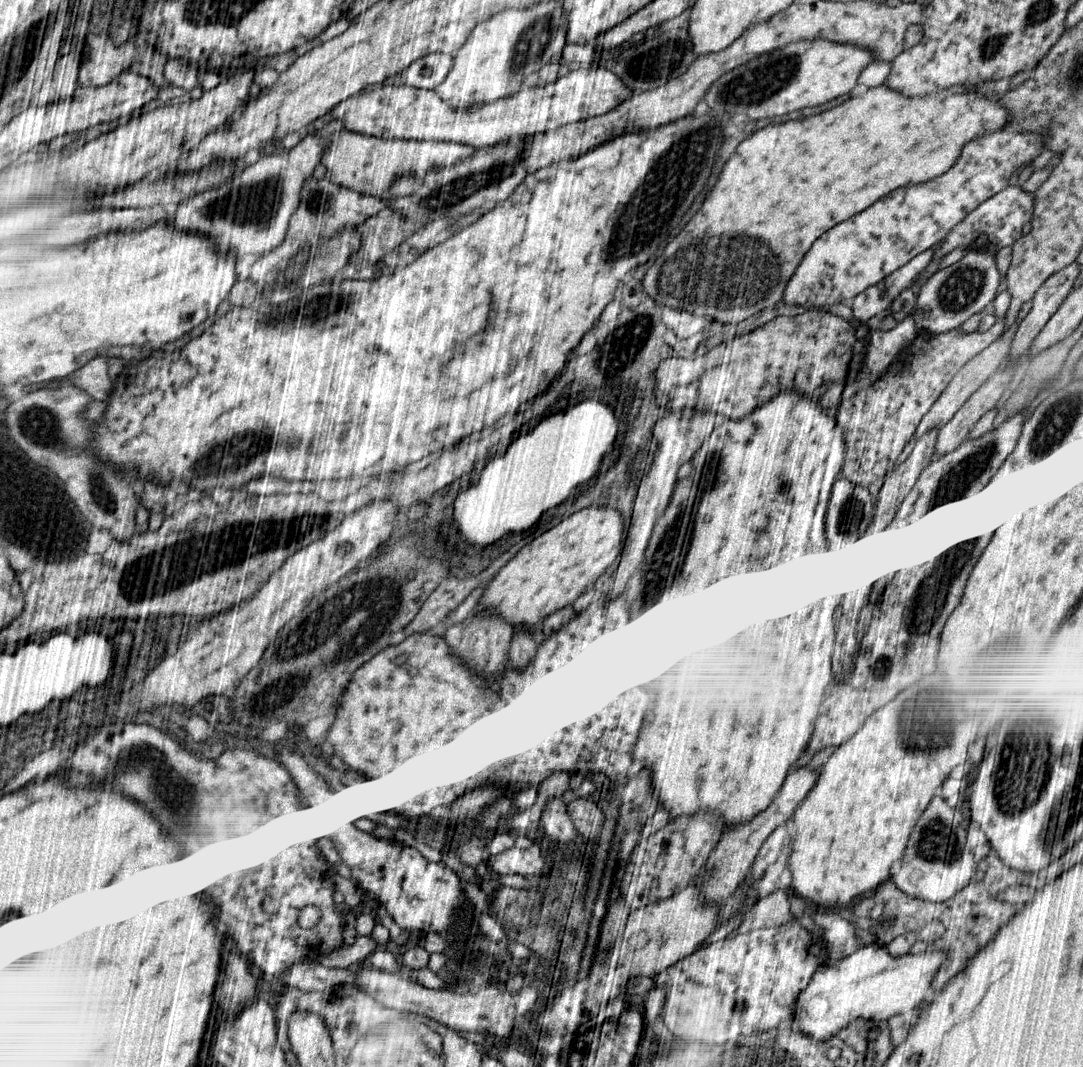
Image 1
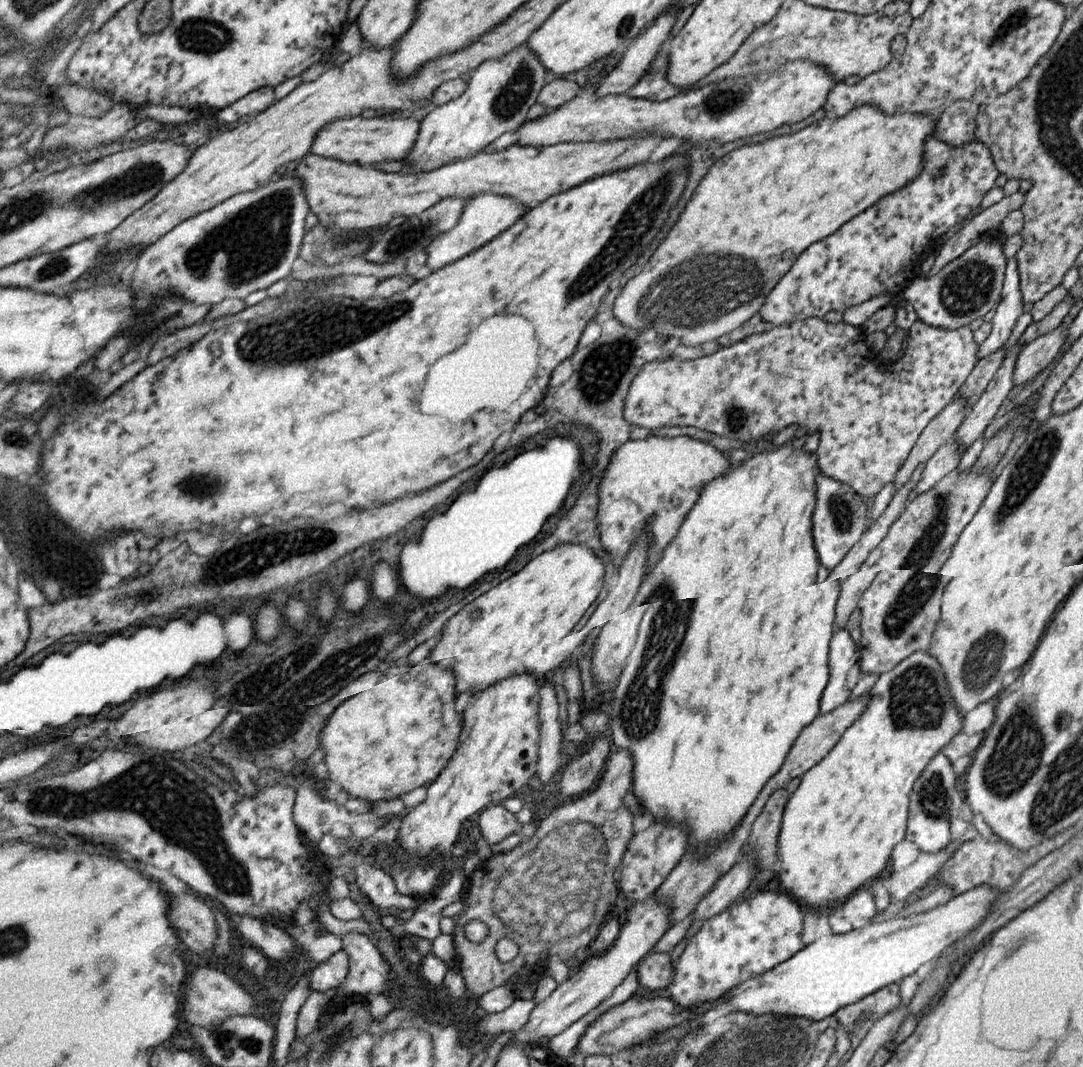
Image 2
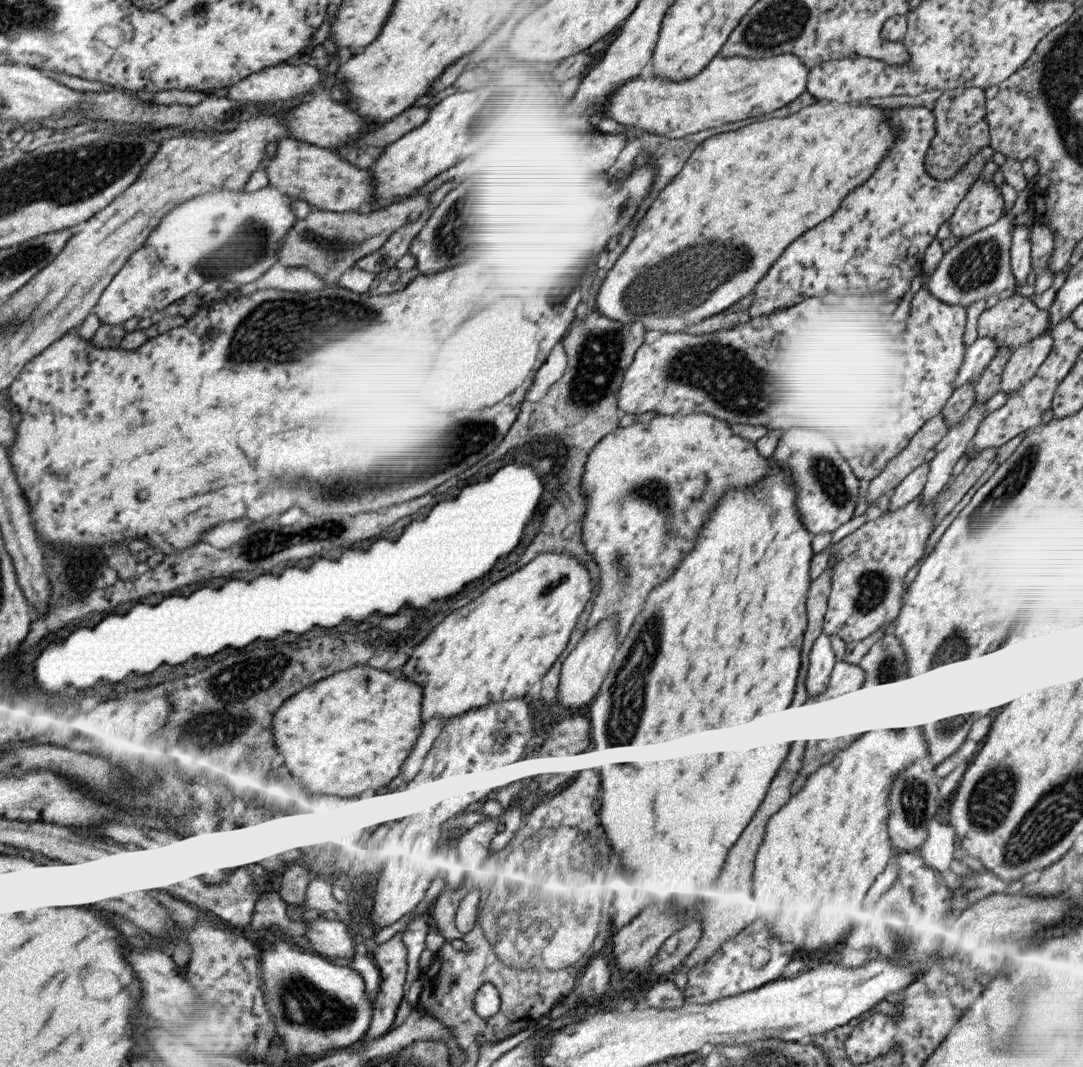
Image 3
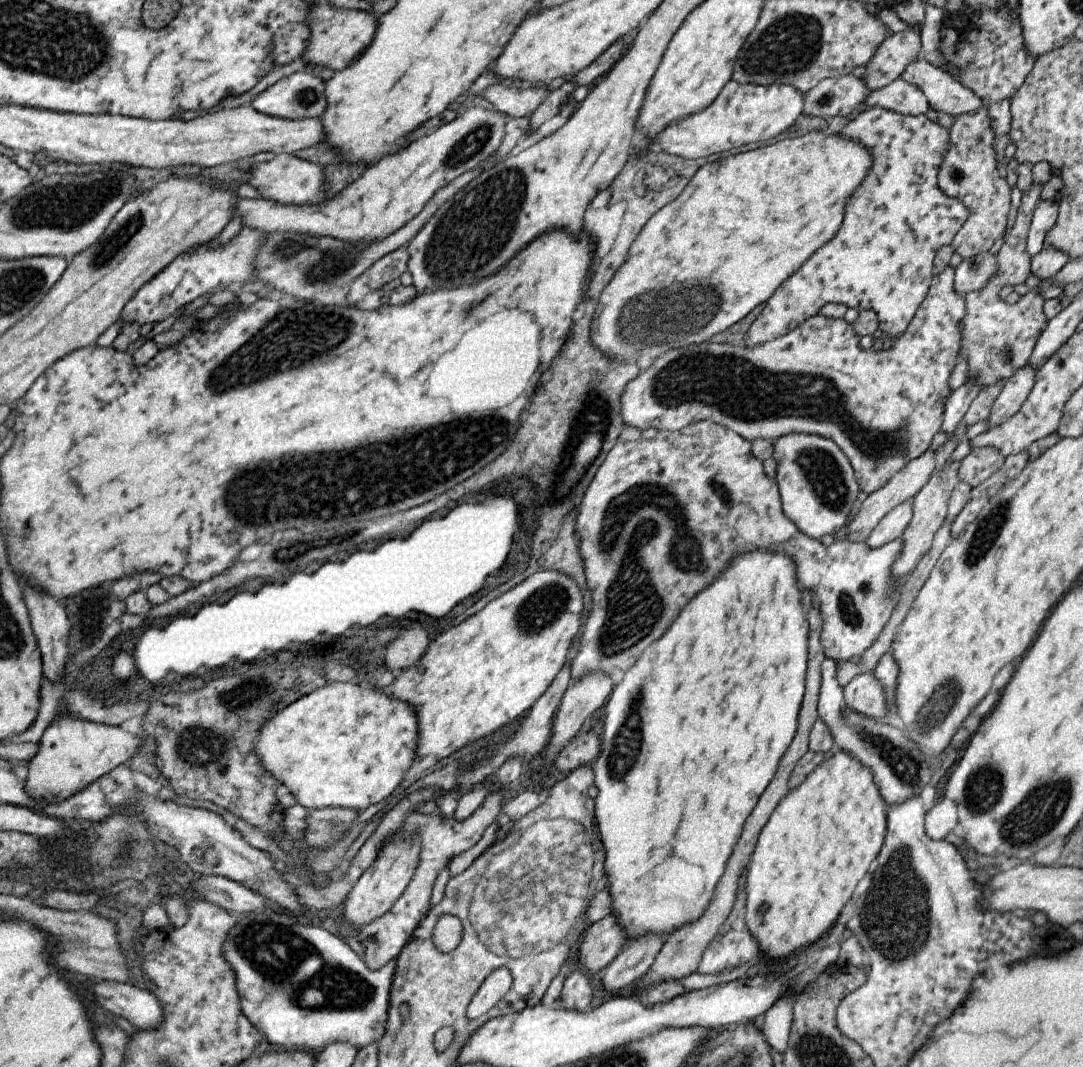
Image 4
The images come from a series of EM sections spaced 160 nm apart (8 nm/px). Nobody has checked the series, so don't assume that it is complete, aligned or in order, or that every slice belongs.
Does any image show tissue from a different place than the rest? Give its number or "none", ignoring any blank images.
none

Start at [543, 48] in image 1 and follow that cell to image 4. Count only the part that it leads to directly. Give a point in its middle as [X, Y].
[393, 192]

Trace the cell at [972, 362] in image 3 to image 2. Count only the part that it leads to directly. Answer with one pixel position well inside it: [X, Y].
[1011, 305]

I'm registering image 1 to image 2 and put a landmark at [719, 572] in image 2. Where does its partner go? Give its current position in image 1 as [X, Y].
[720, 549]

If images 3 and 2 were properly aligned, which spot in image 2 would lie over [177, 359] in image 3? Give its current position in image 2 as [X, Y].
[176, 376]

